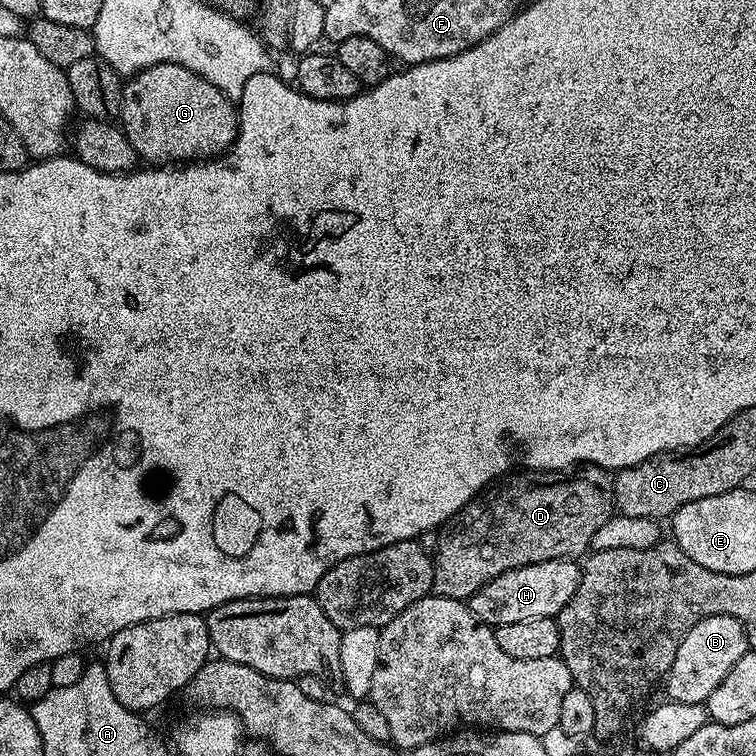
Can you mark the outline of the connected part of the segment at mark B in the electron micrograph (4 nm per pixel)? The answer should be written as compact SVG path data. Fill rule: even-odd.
M726 614L702 618L688 631L686 638L682 638L678 654L674 654L674 662L668 667L668 675L663 677L662 688L668 691L667 699L704 704L710 694L718 690L722 678L730 674L734 662L738 662L738 658L748 651L748 635L738 618L730 618Z

